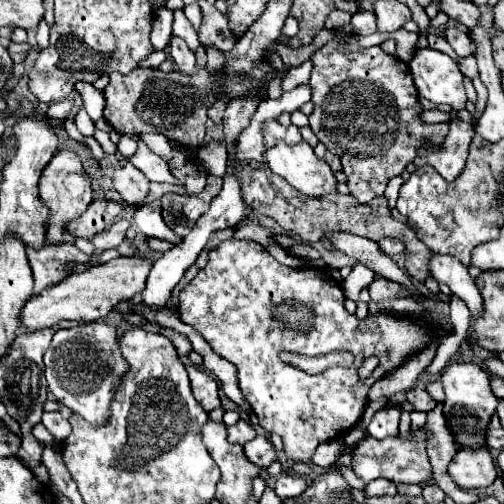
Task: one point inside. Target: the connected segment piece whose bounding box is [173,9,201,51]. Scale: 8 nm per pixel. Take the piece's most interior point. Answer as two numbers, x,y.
182,28

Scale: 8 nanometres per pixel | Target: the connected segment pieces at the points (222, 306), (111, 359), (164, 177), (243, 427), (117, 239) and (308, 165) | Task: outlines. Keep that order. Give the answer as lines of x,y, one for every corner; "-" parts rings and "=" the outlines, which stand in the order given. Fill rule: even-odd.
229,239
217,245
213,251
209,251
209,261
205,269
201,269
197,277
179,293
177,313
183,323
195,327
205,337
205,341
211,345
211,349
217,355
225,357
237,367
239,387
245,399
251,403
259,419
259,425
265,431
281,435
283,451
287,459
303,461
303,463
311,461
319,443
333,441
357,425
367,403
367,391
375,383
377,375
381,379
381,375
401,365
409,353
423,349
429,343
431,327
433,327
433,333
445,337
445,321
443,317
437,317
437,315
435,317
429,315
427,319
415,319
415,317
397,319
395,315
375,315
375,317
367,317
365,321
359,321
355,315
347,313
345,293
339,281
335,281
327,269
287,267
279,263
259,243
247,241
247,239
243,241
-
281,349
309,355
309,357
317,357
337,349
347,349
355,355
355,365
353,365
353,371
343,367
331,367
319,375
307,375
301,369
295,369
283,363
277,357
-
373,355
379,359
377,373
373,373
367,379
361,379
357,371
363,365
363,361
=
83,323
73,329
57,329
51,347
45,351
49,391
57,401
93,425
101,425
109,417
109,403
127,367
117,345
117,329
107,323
=
139,141
139,147
135,151
133,157
129,157
129,161
145,173
145,177
149,181
157,181
157,183
179,183
171,171
165,159
161,159
159,155
155,155
143,141
=
237,421
235,425
227,427
227,439
229,439
229,443
245,445
245,443
251,441
255,435
257,435
255,429
253,429
247,421
=
123,219
123,221
117,221
113,223
109,229
97,233
93,237
93,245
95,245
95,251
107,251
107,249
113,249
113,247
119,247
125,239
125,231
129,229
129,223
=
305,141
287,145
275,143
263,153
269,169
281,175
291,187
309,197
321,197
335,191
337,179
329,165
313,153

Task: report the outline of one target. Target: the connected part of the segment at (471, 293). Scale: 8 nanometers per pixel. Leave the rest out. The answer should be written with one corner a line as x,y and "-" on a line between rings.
435,255
429,261
429,271
437,281
443,281
453,295
457,295
471,311
471,319
479,319
483,311
483,297
469,275
467,267
457,259
449,255

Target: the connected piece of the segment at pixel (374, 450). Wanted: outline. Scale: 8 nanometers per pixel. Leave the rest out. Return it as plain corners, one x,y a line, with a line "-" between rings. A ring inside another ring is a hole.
419,429
417,437
409,435
407,441
403,441
401,437
391,437
391,439
383,439
383,441
367,437
351,451
351,469
365,485
379,477
385,477
393,483
425,483
425,481
429,481
431,465
429,465
427,453
425,453
423,429

